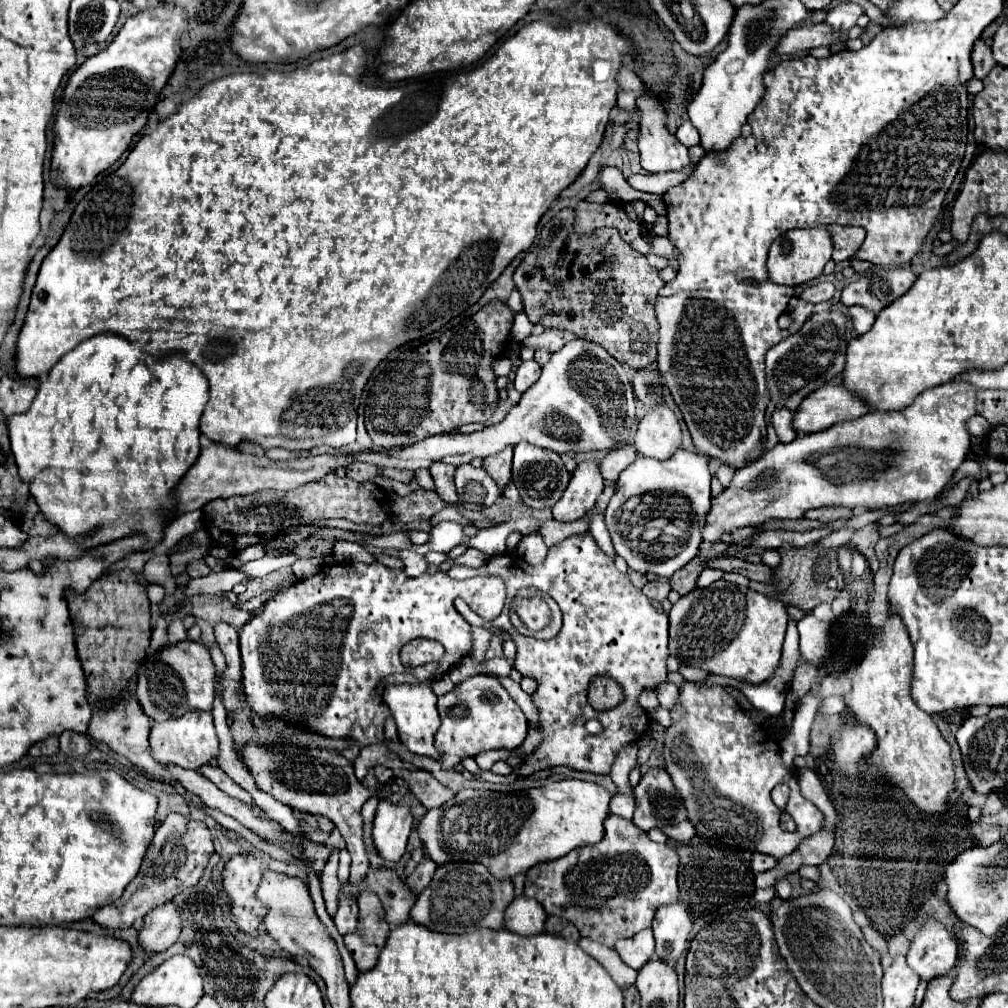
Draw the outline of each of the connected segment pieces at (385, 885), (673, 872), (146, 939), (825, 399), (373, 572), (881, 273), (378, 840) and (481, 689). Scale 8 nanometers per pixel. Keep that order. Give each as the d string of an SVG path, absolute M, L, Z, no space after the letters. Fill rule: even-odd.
M385 868L369 870L365 876L365 886L379 896L385 910L385 922L389 926L399 926L409 920L409 910L417 896L399 876L395 876L395 872Z
M609 816L605 824L605 836L599 844L577 848L561 856L559 860L533 866L525 878L525 894L529 898L535 898L547 914L561 916L573 922L581 936L613 948L617 940L631 938L639 930L651 928L653 916L659 906L673 904L679 900L677 870L679 870L679 856L675 850L671 850L667 844L651 842L647 834L639 830L631 820Z
M167 902L155 910L151 910L143 926L139 928L139 946L145 952L163 952L167 950L181 932L181 918L175 908L175 902Z
M827 384L815 390L815 394L809 394L799 404L799 410L793 414L793 430L815 434L839 422L855 420L867 412L867 404L851 394L847 388Z
M377 562L353 564L347 568L349 576L345 578L341 578L341 564L335 568L323 568L319 574L299 580L263 604L261 612L255 614L239 632L243 658L241 682L247 704L259 718L279 718L321 736L353 738L359 744L369 746L383 742L383 728L389 716L389 708L383 706L383 698L377 692L379 682L397 672L409 672L421 680L435 680L443 676L473 650L471 628L455 610L453 600L461 596L473 612L485 620L493 620L505 606L505 586L503 580L495 576L476 576L458 582L451 580L447 574L421 574L419 578L407 578L405 572L391 572L387 566ZM325 606L333 608L333 614L329 614ZM413 638L437 640L445 648L443 658L419 668L403 666L399 650Z
M881 268L845 286L841 294L841 304L863 306L877 314L893 300L903 296L915 280L917 276L907 268Z
M379 800L379 810L373 822L373 844L383 860L399 862L407 848L407 838L413 826L413 816L409 808L391 804L389 800Z
M477 674L457 684L451 692L439 696L439 716L441 728L435 734L435 748L443 754L439 760L443 768L453 768L457 762L469 756L477 756L485 750L515 750L523 744L529 724L525 714L493 676Z

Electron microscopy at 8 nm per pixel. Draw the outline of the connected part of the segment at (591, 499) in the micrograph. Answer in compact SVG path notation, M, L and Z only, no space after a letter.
M581 462L575 468L563 498L553 506L553 518L559 522L573 522L583 518L585 512L591 510L601 492L603 478L599 474L597 462Z

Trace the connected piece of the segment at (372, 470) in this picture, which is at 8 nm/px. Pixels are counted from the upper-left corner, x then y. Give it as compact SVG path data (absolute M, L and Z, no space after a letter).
M353 462L351 466L347 466L347 478L355 480L355 482L371 482L377 476L377 468L373 464L367 462Z

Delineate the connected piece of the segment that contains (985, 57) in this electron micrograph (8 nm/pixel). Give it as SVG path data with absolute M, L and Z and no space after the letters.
M977 40L975 42L975 46L971 50L971 62L973 62L975 78L985 78L989 74L989 70L995 66L991 48L983 40Z

